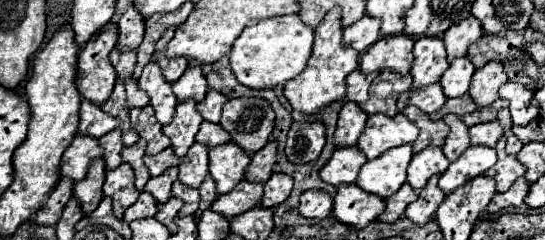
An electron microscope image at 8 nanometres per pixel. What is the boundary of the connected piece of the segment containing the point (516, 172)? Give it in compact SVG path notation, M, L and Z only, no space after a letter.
M502 136L502 138L498 140L498 144L496 144L498 162L486 172L486 176L490 176L490 178L496 180L496 192L506 192L506 190L512 186L512 182L514 182L516 178L524 176L524 172L526 172L526 168L516 160L516 156L506 154L504 142L506 142L506 138Z

